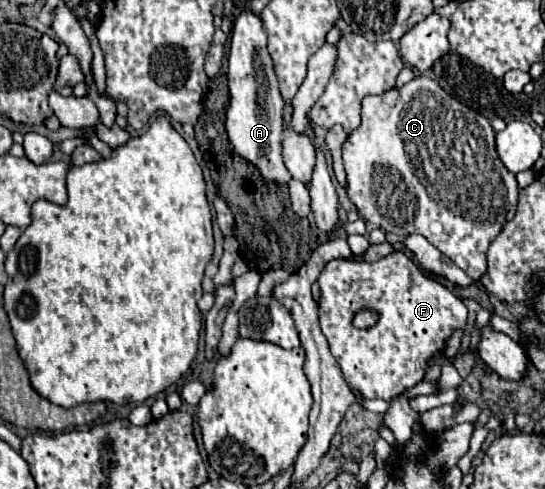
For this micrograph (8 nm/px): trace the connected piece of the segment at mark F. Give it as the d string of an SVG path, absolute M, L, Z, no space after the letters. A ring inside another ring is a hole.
M394 251L380 261L346 261L346 273L322 273L318 277L322 297L320 297L320 325L322 333L330 343L330 351L336 357L344 381L360 393L362 399L384 399L390 401L404 393L408 387L414 387L424 379L426 363L436 353L444 351L446 341L456 329L462 329L466 323L466 307L448 287L444 287L436 277L424 273L410 257L402 251ZM360 309L372 309L378 315L378 321L368 329L352 327L352 319Z

